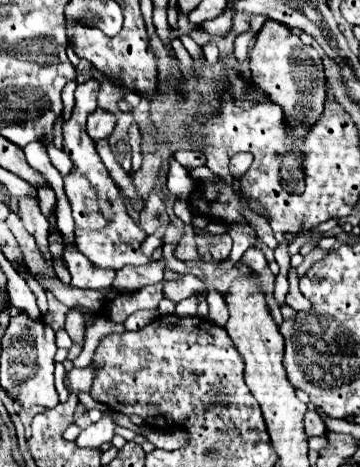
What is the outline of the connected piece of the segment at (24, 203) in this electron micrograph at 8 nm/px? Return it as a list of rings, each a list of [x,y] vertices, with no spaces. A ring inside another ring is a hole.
[[[23,195],[23,197],[17,197],[17,203],[19,203],[19,209],[17,209],[19,219],[23,221],[25,229],[29,233],[33,233],[33,237],[39,243],[39,249],[45,253],[45,259],[49,261],[51,259],[51,253],[47,249],[49,221],[43,217],[43,213],[39,209],[39,197],[37,195]]]

